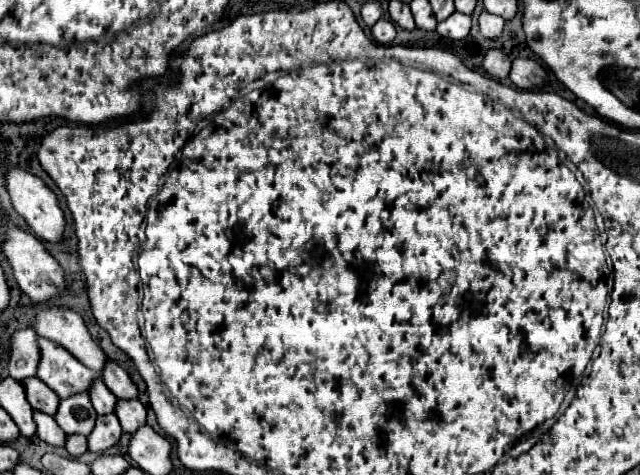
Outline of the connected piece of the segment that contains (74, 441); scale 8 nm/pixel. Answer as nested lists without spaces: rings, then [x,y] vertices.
[[[77,434],[67,436],[65,450],[67,450],[71,456],[75,456],[75,458],[81,456],[81,454],[85,454],[85,452],[89,450],[89,446],[87,446],[87,438],[85,438],[85,436],[77,436]]]

